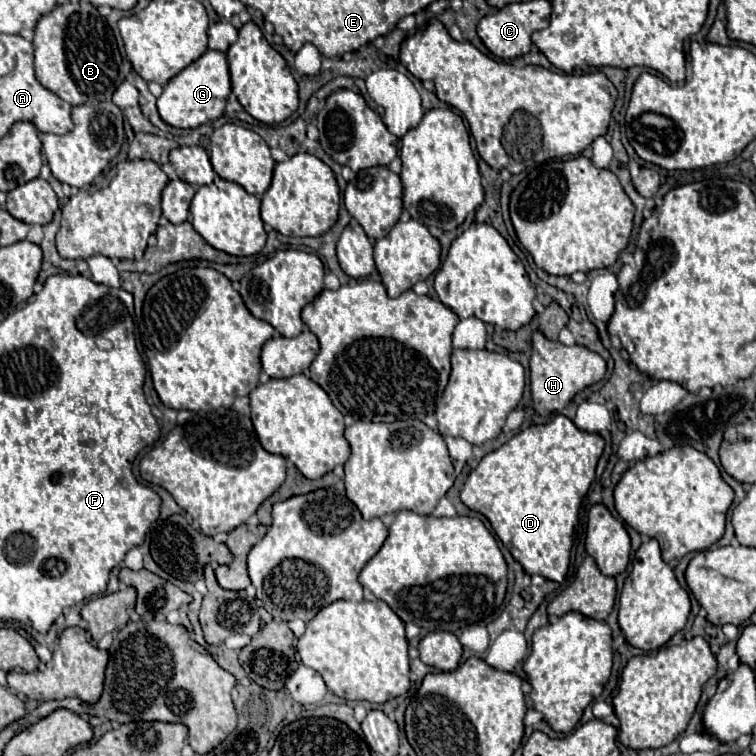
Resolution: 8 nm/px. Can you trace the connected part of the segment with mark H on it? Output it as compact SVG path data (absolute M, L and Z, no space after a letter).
M533 332L533 356L531 356L531 398L533 408L539 416L547 418L553 412L561 412L577 392L603 380L607 372L605 360L583 348L583 346L563 346L561 342L547 340L541 332Z

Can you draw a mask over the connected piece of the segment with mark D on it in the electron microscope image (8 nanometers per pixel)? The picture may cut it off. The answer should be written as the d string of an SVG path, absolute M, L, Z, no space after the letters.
M557 414L547 424L517 432L501 448L483 456L461 490L461 502L491 522L497 538L527 574L563 582L581 500L595 478L603 444L599 434L583 432Z

